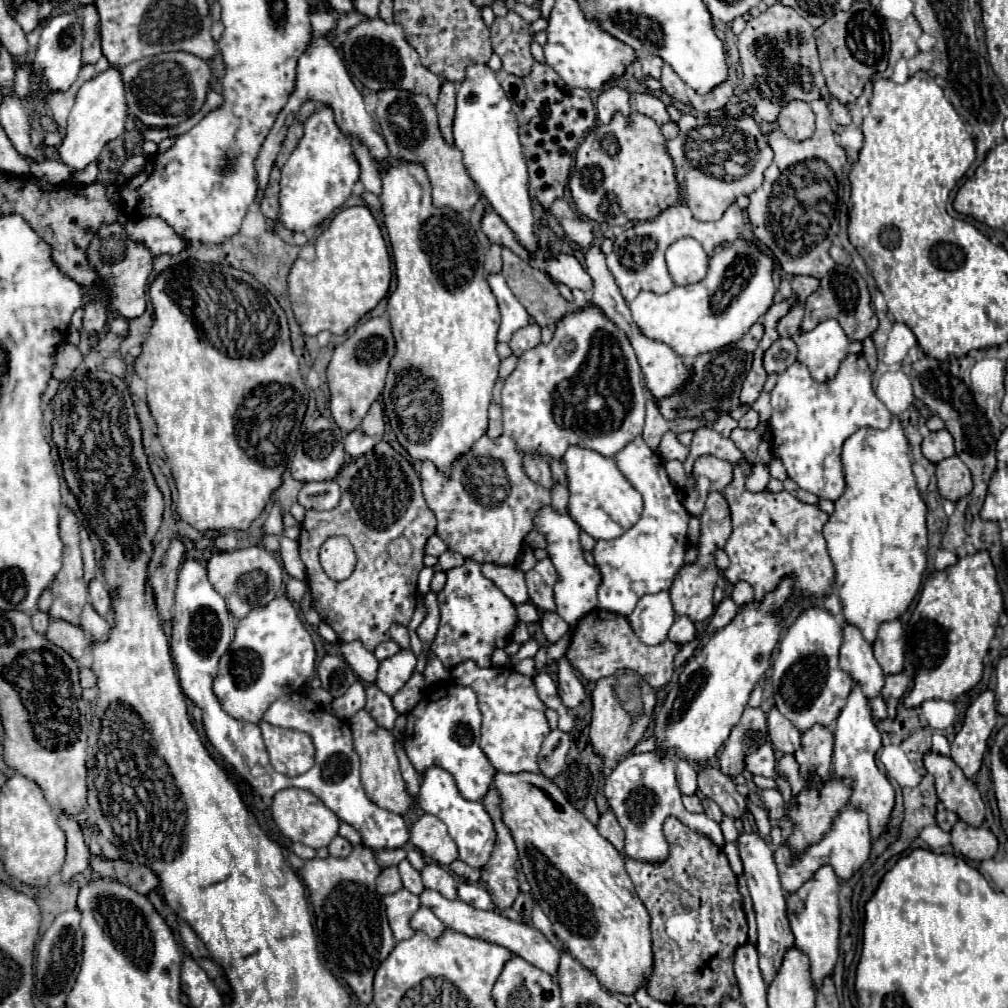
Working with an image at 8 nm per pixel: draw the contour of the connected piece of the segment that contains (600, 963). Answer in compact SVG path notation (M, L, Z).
M497 771L491 787L499 791L501 817L517 845L521 871L531 885L535 901L541 905L543 913L553 923L555 935L565 943L569 953L601 981L605 989L633 995L645 983L645 977L651 973L653 953L649 915L633 889L633 881L625 871L625 861L621 853L599 835L599 831L583 817L583 813L575 809L561 793L561 789L545 775L529 771Z

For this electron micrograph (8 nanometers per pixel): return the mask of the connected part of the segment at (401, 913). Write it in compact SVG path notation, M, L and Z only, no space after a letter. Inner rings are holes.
M407 889L385 895L383 903L387 907L387 919L397 941L409 939L415 931L409 927L409 917L419 909L419 897L411 895Z

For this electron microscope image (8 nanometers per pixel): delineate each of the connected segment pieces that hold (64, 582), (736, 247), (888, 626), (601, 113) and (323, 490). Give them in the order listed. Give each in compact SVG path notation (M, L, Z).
M63 511L61 523L59 523L59 533L63 541L63 567L57 573L55 581L51 583L51 593L53 593L53 605L49 609L51 619L63 619L71 625L81 625L81 613L87 603L87 585L83 579L83 561L81 561L81 547L79 547L79 525L77 517L71 511Z
M737 239L729 249L717 249L713 257L709 257L709 273L701 283L695 285L685 285L685 287L673 287L665 295L657 295L651 291L641 291L631 303L631 315L641 333L649 339L667 343L679 357L693 359L701 353L709 353L715 349L721 349L737 339L743 337L743 333L757 323L761 315L773 305L773 295L775 295L775 285L773 285L773 261L763 255L755 245Z
M899 619L885 621L879 625L873 649L885 673L899 673L903 669L904 647L905 636Z
M607 87L599 97L597 97L597 117L601 123L609 123L613 113L621 111L625 115L631 113L629 109L629 93L621 87Z
M317 481L317 483L305 483L305 487L299 491L299 503L305 509L333 509L339 503L341 491L337 481Z

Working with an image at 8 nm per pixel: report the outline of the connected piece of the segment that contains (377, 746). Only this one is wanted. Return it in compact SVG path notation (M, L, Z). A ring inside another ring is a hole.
M365 709L357 711L351 717L351 731L353 731L353 749L361 759L361 783L365 787L369 799L387 811L405 815L411 807L411 797L405 791L405 783L401 779L399 761L397 761L395 745L393 745L395 739L391 735L391 731L377 725Z

